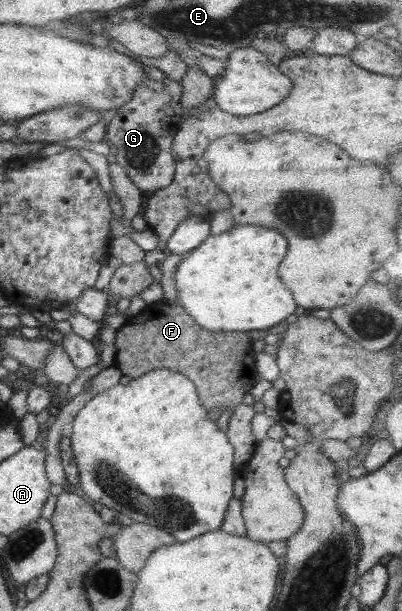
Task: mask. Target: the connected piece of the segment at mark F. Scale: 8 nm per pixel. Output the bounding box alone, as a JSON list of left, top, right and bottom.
[114,300,256,412]

